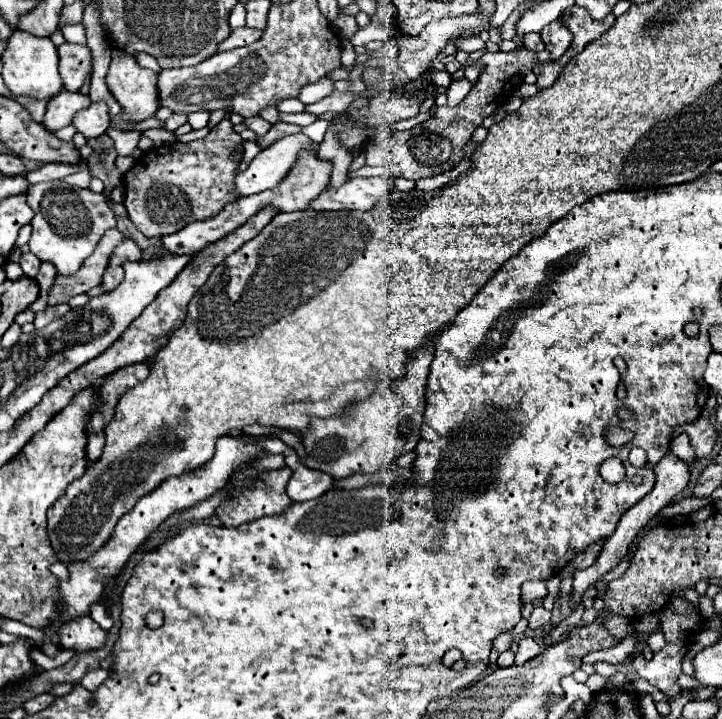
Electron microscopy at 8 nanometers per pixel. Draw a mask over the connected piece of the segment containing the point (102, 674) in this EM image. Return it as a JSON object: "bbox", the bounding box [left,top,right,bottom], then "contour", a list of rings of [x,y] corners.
{"bbox":[80,668,108,692],"contour":[[[98,668],[98,670],[90,670],[90,672],[86,672],[86,676],[80,680],[80,684],[82,684],[86,690],[96,692],[96,688],[106,680],[106,676],[108,676],[108,672],[102,670],[102,668]]]}

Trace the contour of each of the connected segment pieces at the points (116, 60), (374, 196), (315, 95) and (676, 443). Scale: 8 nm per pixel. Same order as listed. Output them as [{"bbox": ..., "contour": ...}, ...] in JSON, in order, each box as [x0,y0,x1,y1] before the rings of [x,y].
[{"bbox":[106,50,160,124],"contour":[[[114,50],[112,52],[112,62],[110,62],[110,70],[106,76],[108,88],[114,94],[114,98],[118,100],[118,104],[122,106],[122,120],[128,124],[138,124],[146,118],[152,118],[156,114],[156,110],[160,108],[160,98],[158,98],[158,90],[156,90],[156,78],[158,74],[138,66],[138,62],[128,56],[124,50]]]},{"bbox":[310,178,390,210],"contour":[[[348,178],[338,188],[324,188],[316,200],[310,202],[314,210],[370,210],[388,190],[390,178]]]},{"bbox":[296,78,332,104],"contour":[[[320,78],[318,82],[312,82],[312,84],[306,84],[306,86],[302,86],[302,90],[300,90],[300,94],[296,96],[302,104],[312,104],[312,102],[318,102],[318,100],[322,100],[326,94],[330,94],[332,92],[332,80],[328,80],[328,78]]]},{"bbox":[670,434,694,462],"contour":[[[680,434],[678,438],[674,438],[672,444],[670,444],[670,450],[672,450],[678,458],[682,458],[684,462],[694,462],[694,448],[690,446],[688,434]]]}]

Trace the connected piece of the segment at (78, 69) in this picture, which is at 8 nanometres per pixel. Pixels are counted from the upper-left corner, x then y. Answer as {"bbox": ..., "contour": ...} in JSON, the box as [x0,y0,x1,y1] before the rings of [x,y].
{"bbox":[58,42,92,92],"contour":[[[64,42],[58,48],[58,70],[62,74],[62,80],[66,82],[66,90],[78,92],[84,84],[86,76],[92,72],[92,56],[86,46]]]}

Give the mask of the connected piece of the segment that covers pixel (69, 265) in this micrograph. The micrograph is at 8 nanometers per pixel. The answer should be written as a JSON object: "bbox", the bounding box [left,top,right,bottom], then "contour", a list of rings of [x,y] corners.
{"bbox":[28,182,116,274],"contour":[[[42,182],[42,184],[34,184],[28,188],[28,204],[30,208],[36,212],[34,220],[32,220],[32,238],[28,242],[30,250],[44,262],[52,262],[58,270],[58,274],[74,274],[82,262],[94,252],[94,246],[98,244],[98,240],[104,236],[104,232],[108,228],[116,226],[114,220],[114,212],[106,202],[104,194],[96,194],[92,190],[82,190],[82,188],[62,188],[62,186],[54,186],[54,182]]]}

